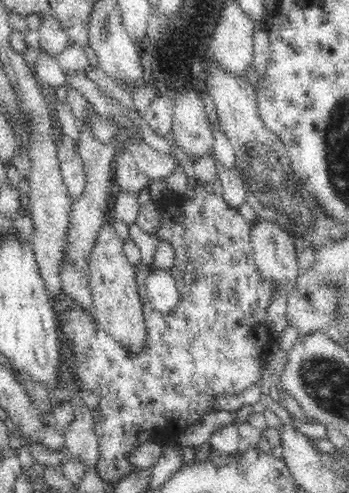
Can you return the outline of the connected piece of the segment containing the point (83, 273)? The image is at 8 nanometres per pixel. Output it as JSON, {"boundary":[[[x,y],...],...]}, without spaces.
{"boundary":[[[88,117],[84,119],[84,129],[79,133],[79,152],[84,162],[84,169],[87,175],[86,187],[84,193],[73,203],[73,210],[70,216],[70,227],[68,228],[66,247],[65,247],[65,264],[61,267],[60,278],[62,278],[62,287],[65,295],[74,300],[95,319],[95,307],[89,284],[89,265],[92,248],[97,243],[102,226],[109,222],[110,214],[108,212],[108,192],[110,186],[110,176],[114,170],[113,159],[121,151],[121,143],[118,139],[112,139],[108,143],[100,143],[94,139],[90,127],[88,127]]]}

